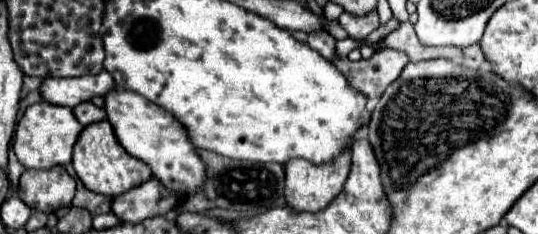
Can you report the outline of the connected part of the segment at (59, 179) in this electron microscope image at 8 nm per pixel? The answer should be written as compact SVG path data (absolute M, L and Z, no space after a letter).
M53 166L49 170L25 170L19 180L17 196L31 210L51 214L71 204L75 196L75 180L63 166Z

